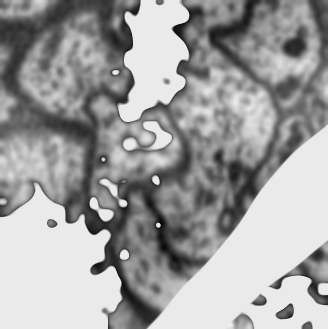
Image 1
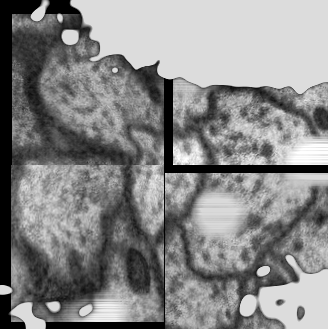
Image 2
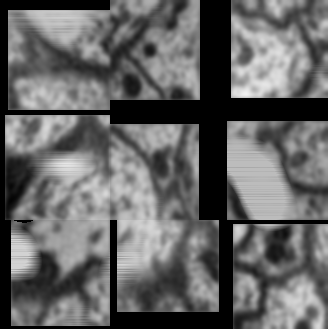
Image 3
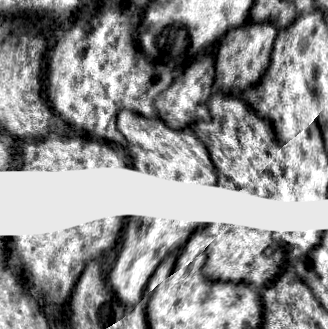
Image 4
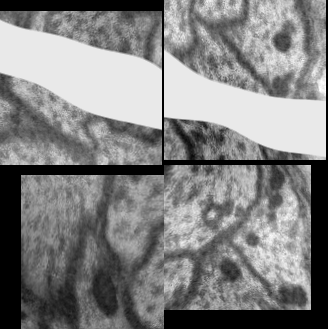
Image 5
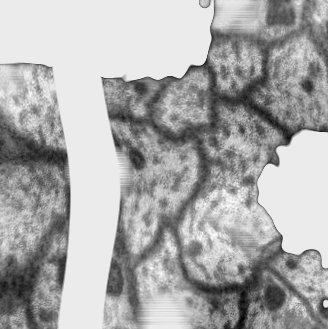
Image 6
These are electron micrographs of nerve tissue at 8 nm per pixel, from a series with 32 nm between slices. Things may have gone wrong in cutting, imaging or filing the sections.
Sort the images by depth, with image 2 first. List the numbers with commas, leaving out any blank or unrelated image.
2, 6, 3, 5, 1, 4

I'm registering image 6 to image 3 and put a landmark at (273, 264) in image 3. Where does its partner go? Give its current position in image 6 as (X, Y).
(273, 26)

